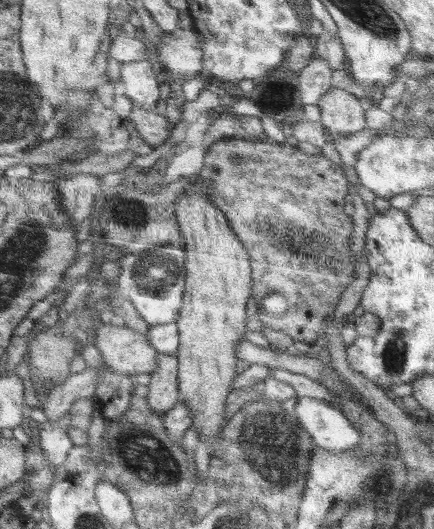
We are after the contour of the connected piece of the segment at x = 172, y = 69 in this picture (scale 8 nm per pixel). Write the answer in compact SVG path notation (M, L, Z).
M191 29L165 32L158 43L157 58L167 68L169 77L188 81L193 75L205 74L201 43Z

